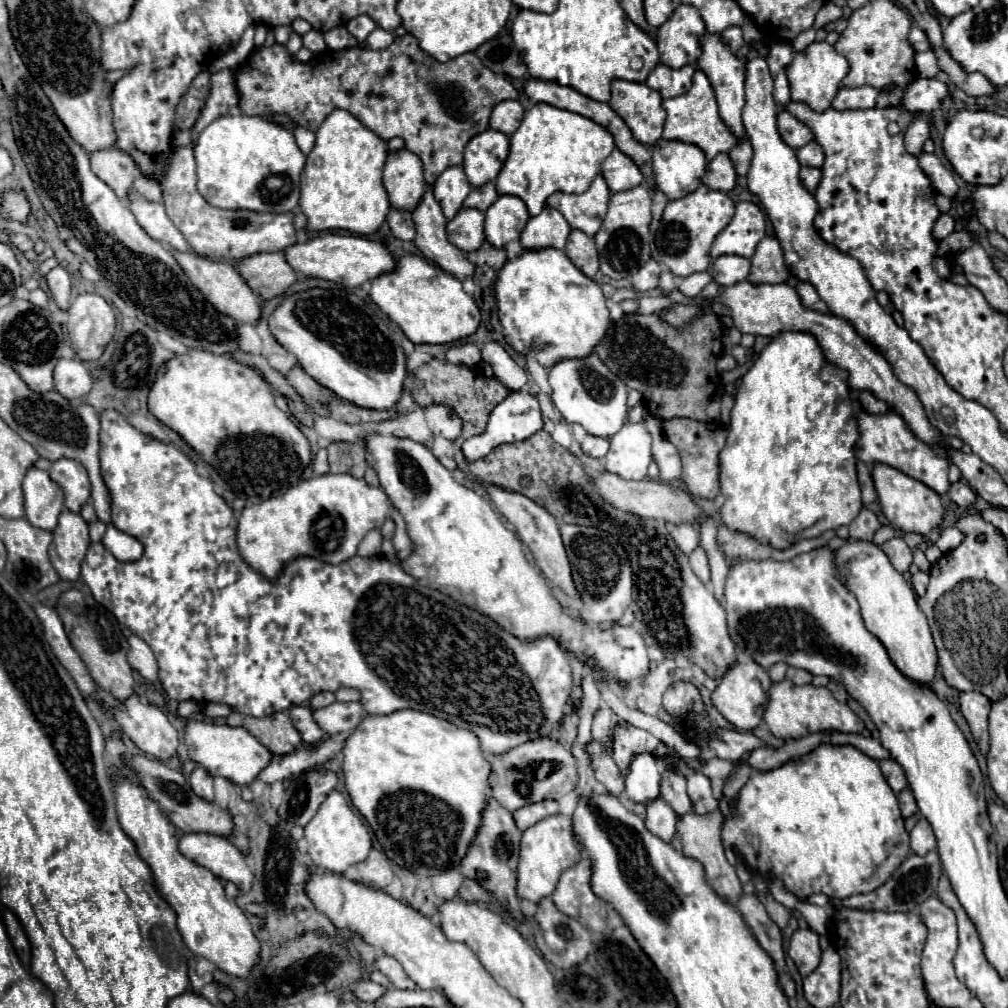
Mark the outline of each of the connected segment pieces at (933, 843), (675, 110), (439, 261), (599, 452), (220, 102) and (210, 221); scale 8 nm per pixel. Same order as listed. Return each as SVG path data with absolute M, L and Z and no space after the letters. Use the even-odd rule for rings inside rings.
M919 818L915 828L909 832L909 838L911 838L911 850L917 854L917 856L925 856L927 852L931 850L937 850L937 840L935 840L935 834L929 826L929 822L925 818Z
M695 70L693 86L689 88L689 92L663 100L663 108L667 112L665 128L663 128L665 140L681 140L681 142L695 144L705 152L707 160L715 158L715 154L719 154L719 152L729 152L737 144L737 138L729 132L729 128L725 126L725 122L721 120L721 116L717 112L713 88L711 88L707 76L703 74L703 70Z
M431 190L425 192L419 206L413 210L413 222L417 228L415 244L425 258L433 260L443 272L455 276L457 280L473 278L475 264L465 258L465 252L447 240L447 218L443 216L439 202L435 202Z
M587 436L583 440L583 452L587 456L593 456L593 458L603 458L609 450L609 440L607 438L599 438L599 436Z
M223 70L211 76L211 94L207 98L205 108L201 110L195 126L193 126L193 144L197 140L197 134L215 118L231 112L239 104L239 94L235 90L235 72Z
M193 144L187 148L173 150L167 174L163 182L159 182L159 186L163 190L167 216L185 236L193 252L201 256L241 260L259 252L285 250L287 246L297 242L293 228L293 212L273 214L273 212L251 212L251 210L221 210L207 204L205 198L195 188Z

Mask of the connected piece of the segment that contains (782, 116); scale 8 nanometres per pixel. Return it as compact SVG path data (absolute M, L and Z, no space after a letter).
M787 110L779 112L777 128L779 128L779 134L781 134L783 142L787 146L795 148L795 150L813 140L813 132L803 122L799 122L791 112L787 112Z

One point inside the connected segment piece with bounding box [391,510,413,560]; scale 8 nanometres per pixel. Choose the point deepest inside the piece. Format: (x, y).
(403, 545)

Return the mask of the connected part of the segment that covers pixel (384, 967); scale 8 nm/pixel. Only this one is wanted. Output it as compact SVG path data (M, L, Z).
M381 956L375 960L375 968L381 970L395 988L407 988L407 990L413 990L415 988L415 982L405 974L403 966L391 958L391 956Z

